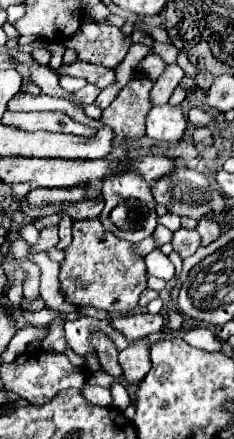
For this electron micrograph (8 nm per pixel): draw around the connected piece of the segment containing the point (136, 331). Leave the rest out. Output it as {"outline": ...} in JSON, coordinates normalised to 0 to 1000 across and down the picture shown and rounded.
{"outline":[[[581,711],[581,715],[530,715],[479,724],[479,743],[573,779],[598,770],[684,765],[692,747],[709,743],[709,724],[692,715],[650,720],[632,711]]]}

